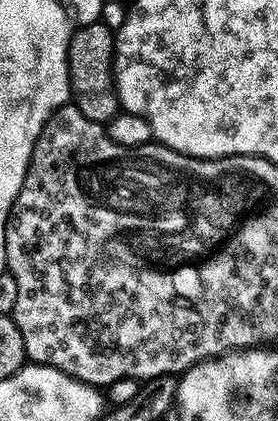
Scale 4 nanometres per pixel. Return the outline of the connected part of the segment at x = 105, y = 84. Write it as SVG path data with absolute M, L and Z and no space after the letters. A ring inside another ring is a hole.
M91 22L85 26L76 26L68 45L68 75L72 85L71 101L86 116L101 124L111 122L112 117L121 113L120 101L116 95L116 39L114 31L106 23Z

